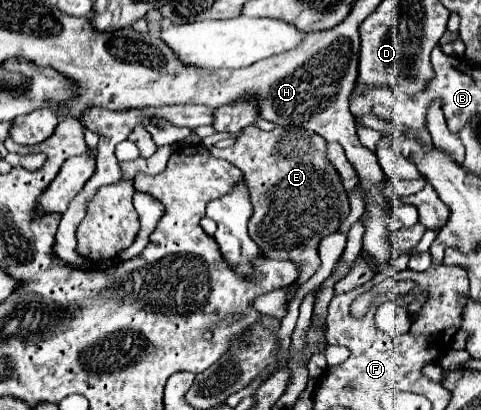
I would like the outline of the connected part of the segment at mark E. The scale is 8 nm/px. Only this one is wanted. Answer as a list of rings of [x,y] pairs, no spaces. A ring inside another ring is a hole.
[[[250,125],[240,131],[232,147],[212,147],[212,153],[216,157],[226,157],[246,175],[254,207],[248,221],[248,235],[260,247],[262,255],[276,261],[288,259],[296,263],[300,271],[296,283],[306,283],[320,269],[320,239],[338,231],[350,215],[348,193],[340,173],[332,167],[326,155],[326,141],[302,127],[276,125],[266,133]]]

